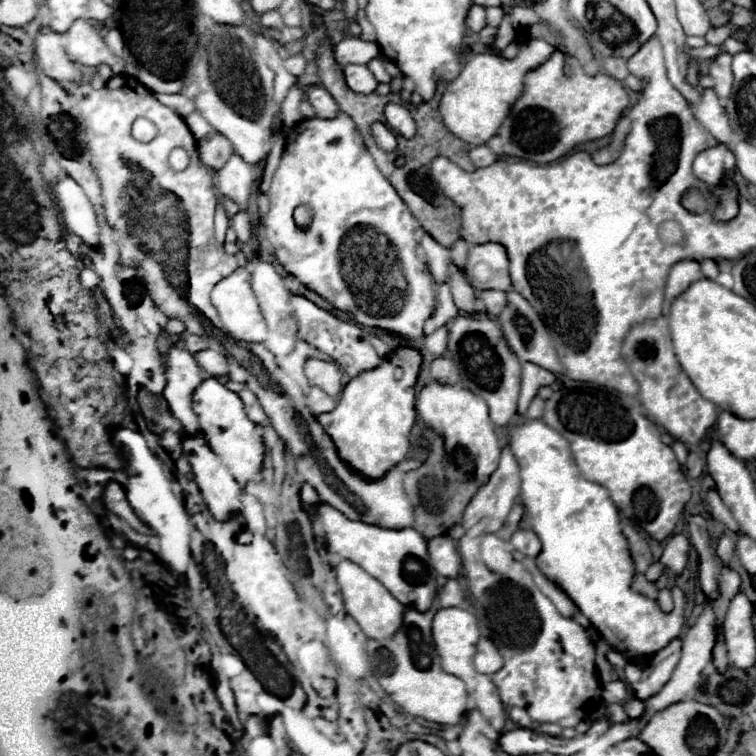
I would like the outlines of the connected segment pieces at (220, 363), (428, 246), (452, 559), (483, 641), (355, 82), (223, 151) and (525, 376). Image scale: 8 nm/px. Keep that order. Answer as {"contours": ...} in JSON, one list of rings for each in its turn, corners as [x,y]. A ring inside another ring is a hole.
{"contours":[[[[202,350],[196,354],[196,362],[210,374],[210,376],[226,376],[228,374],[228,360],[224,354],[216,350]]],[[[426,234],[422,238],[422,248],[426,252],[426,258],[428,258],[428,268],[430,268],[430,274],[434,278],[434,282],[442,284],[446,282],[446,276],[448,276],[448,264],[450,264],[450,254],[448,254],[448,248],[440,246],[430,234]]],[[[448,534],[436,536],[428,542],[428,554],[432,558],[432,568],[446,578],[458,578],[460,574],[460,554],[456,550],[456,540]]],[[[480,638],[478,642],[478,652],[474,658],[474,666],[482,674],[494,674],[502,668],[504,660],[500,658],[500,652],[496,650],[496,644],[490,638]]],[[[346,66],[344,78],[346,78],[348,88],[354,88],[354,92],[360,92],[360,94],[370,94],[378,86],[376,78],[366,66]]],[[[214,134],[208,138],[208,142],[198,142],[198,152],[200,160],[206,166],[210,166],[212,170],[220,170],[224,162],[228,162],[228,158],[234,154],[234,148],[222,134]]],[[[526,362],[522,366],[522,390],[520,390],[520,400],[518,400],[518,414],[526,416],[528,404],[532,402],[532,398],[538,394],[538,390],[542,386],[550,386],[556,380],[556,376],[536,364]]]]}

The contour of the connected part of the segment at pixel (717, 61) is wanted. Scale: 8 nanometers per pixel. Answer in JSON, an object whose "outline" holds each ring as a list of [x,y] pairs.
{"outline":[[[722,52],[722,54],[718,54],[718,56],[712,60],[712,64],[710,64],[710,68],[708,68],[708,74],[710,74],[710,76],[714,78],[714,82],[716,82],[714,92],[716,92],[720,98],[728,98],[728,94],[732,92],[732,80],[734,80],[734,76],[732,76],[730,62],[732,62],[732,56],[726,54],[726,52]]]}

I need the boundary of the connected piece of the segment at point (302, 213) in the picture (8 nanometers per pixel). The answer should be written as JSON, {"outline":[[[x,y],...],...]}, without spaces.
{"outline":[[[298,206],[298,208],[294,210],[294,222],[296,222],[296,226],[300,226],[302,230],[308,228],[310,218],[312,218],[312,212],[308,210],[308,206]]]}

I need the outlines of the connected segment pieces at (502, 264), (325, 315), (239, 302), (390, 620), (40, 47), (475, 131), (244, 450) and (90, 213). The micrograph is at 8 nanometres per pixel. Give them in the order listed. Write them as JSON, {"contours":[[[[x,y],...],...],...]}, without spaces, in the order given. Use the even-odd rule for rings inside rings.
{"contours":[[[[494,242],[470,248],[466,278],[476,290],[504,290],[512,288],[508,274],[506,248]]],[[[292,296],[292,306],[296,312],[296,320],[298,320],[298,338],[312,344],[314,348],[326,352],[330,356],[332,362],[336,362],[350,378],[358,376],[364,370],[372,370],[376,366],[380,366],[380,356],[376,354],[376,350],[370,344],[370,334],[354,324],[354,322],[342,322],[336,316],[332,316],[330,312],[318,308],[316,304],[312,304],[310,300],[302,298],[302,296]]],[[[246,268],[234,270],[230,276],[226,276],[224,280],[220,280],[214,286],[212,304],[220,314],[224,330],[228,334],[232,334],[232,338],[242,340],[242,342],[264,342],[266,340],[268,328],[266,328],[266,322],[264,322],[264,318],[260,314],[260,306],[256,302],[252,282],[250,282],[250,272]]],[[[342,560],[334,568],[334,572],[336,572],[336,582],[342,590],[344,606],[348,614],[360,624],[362,632],[368,638],[384,640],[384,638],[390,638],[396,630],[400,630],[402,618],[404,618],[404,606],[380,582],[376,582],[376,578],[372,578],[368,572],[364,572],[360,566],[356,566],[350,560]]],[[[40,30],[36,36],[36,58],[46,74],[46,79],[56,80],[56,82],[80,82],[82,72],[80,68],[68,58],[60,36],[54,34],[52,30]]],[[[526,40],[514,60],[488,52],[472,56],[460,76],[446,86],[440,100],[440,114],[448,130],[472,146],[486,144],[488,138],[492,138],[500,128],[500,122],[504,122],[510,114],[516,98],[524,92],[524,74],[546,62],[554,50],[556,48],[552,48],[546,40]]],[[[208,378],[192,394],[192,406],[198,414],[200,432],[204,434],[208,446],[212,446],[212,452],[220,456],[222,462],[228,464],[246,482],[258,482],[264,460],[264,440],[260,434],[260,426],[246,416],[240,396],[230,392],[216,378]]],[[[66,178],[56,186],[54,198],[58,200],[64,226],[82,242],[96,248],[100,242],[100,224],[84,190],[72,178]]]]}

